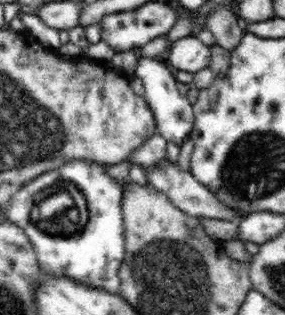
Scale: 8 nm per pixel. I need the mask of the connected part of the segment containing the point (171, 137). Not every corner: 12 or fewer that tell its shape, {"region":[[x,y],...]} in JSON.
{"region":[[139,58],[135,75],[157,133],[181,148],[194,110],[165,64]]}

